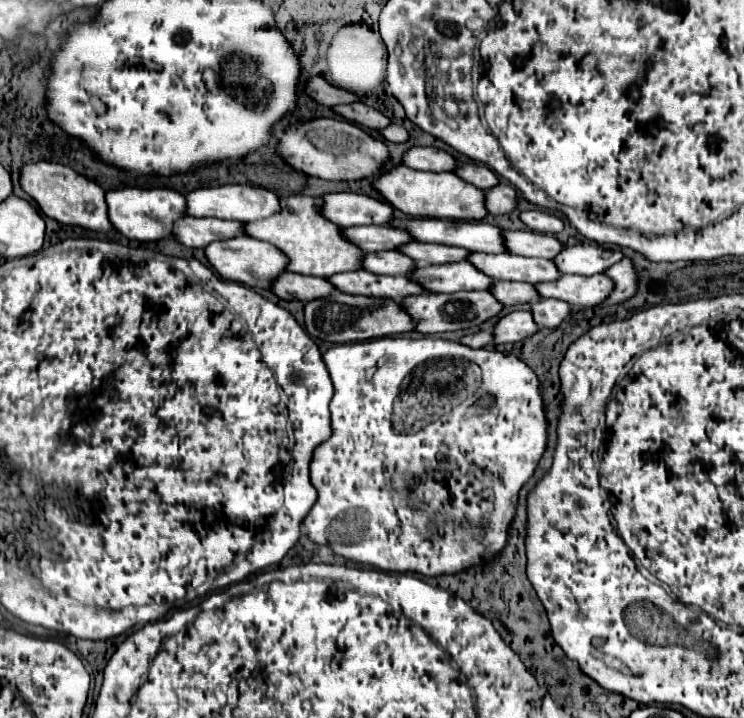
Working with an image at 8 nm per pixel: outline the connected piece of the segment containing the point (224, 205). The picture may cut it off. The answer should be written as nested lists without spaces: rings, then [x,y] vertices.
[[[231,184],[231,186],[217,186],[217,188],[199,188],[187,194],[187,214],[189,216],[215,216],[223,220],[239,220],[239,222],[253,222],[279,212],[279,198],[277,194],[249,186],[249,184]]]

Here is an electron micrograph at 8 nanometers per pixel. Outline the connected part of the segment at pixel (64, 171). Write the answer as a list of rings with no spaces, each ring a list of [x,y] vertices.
[[[53,162],[27,164],[21,170],[21,186],[39,204],[41,212],[45,212],[49,218],[53,218],[61,224],[81,226],[81,228],[95,230],[95,232],[115,230],[111,220],[107,218],[105,190],[99,184],[95,184],[93,180],[87,180],[85,176],[77,174],[69,166],[53,164]]]

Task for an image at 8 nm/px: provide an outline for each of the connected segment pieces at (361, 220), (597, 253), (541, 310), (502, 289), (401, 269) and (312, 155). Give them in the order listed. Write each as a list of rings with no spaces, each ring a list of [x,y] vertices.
[[[339,192],[323,196],[323,216],[339,224],[341,228],[365,226],[365,224],[389,224],[393,208],[371,196],[355,192]]]
[[[577,244],[577,246],[567,246],[557,258],[555,264],[561,268],[563,274],[569,274],[573,270],[601,270],[613,266],[623,258],[623,252],[605,248],[601,244]]]
[[[545,298],[545,300],[537,302],[537,304],[533,304],[531,312],[533,312],[533,318],[535,318],[535,322],[537,322],[539,326],[555,330],[555,328],[561,326],[561,322],[563,322],[565,318],[569,318],[569,314],[571,314],[571,304],[565,304],[563,300]]]
[[[495,282],[491,292],[505,306],[519,306],[541,300],[541,296],[537,296],[537,288],[527,282]]]
[[[391,250],[391,252],[365,254],[363,268],[369,270],[369,272],[373,272],[373,274],[405,276],[405,274],[413,272],[413,268],[417,268],[417,264],[413,260],[409,260],[409,256],[403,256],[403,252]]]
[[[317,118],[289,128],[277,146],[279,154],[295,168],[323,180],[361,180],[375,176],[389,162],[387,142],[369,136],[359,126],[345,120]]]

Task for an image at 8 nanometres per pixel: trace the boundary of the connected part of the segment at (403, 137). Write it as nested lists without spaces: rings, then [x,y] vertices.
[[[397,124],[385,128],[381,134],[383,134],[383,138],[389,140],[389,142],[407,142],[407,140],[409,140],[409,132],[407,132],[403,126],[397,126]]]

